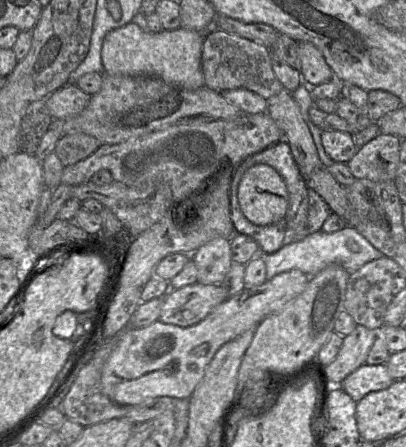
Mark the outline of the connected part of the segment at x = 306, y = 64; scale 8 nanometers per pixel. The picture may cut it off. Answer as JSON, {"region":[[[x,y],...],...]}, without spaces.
{"region":[[[298,42],[298,57],[301,62],[300,74],[309,87],[332,81],[333,72],[321,51],[310,42]]]}

